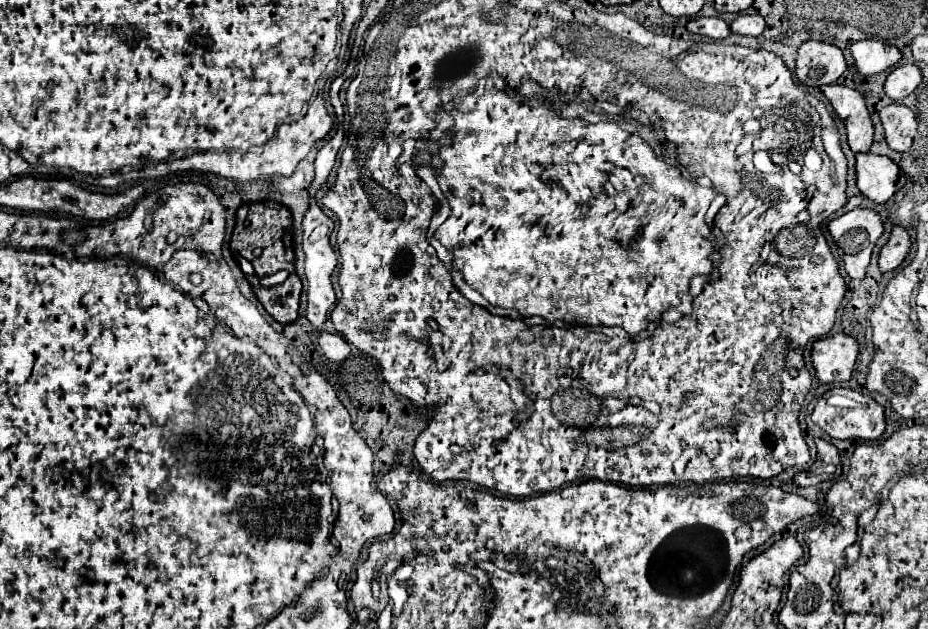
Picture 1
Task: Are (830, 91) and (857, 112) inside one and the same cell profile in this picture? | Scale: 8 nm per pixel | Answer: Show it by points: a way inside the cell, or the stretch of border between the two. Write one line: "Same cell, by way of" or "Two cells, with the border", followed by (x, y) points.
Same cell, by way of (841, 107)

